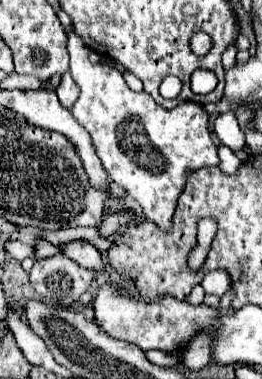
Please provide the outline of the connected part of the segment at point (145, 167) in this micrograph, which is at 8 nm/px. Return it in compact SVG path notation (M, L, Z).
M76 32L68 34L68 52L70 52L70 74L80 86L80 98L72 106L74 118L90 132L96 154L100 156L104 170L130 194L144 210L144 216L158 224L162 230L170 230L172 216L176 212L178 196L186 184L188 172L200 170L204 166L218 166L218 146L214 144L208 130L208 112L196 102L182 102L172 110L158 106L148 92L132 92L118 70L108 64L92 64L88 60L88 48Z

